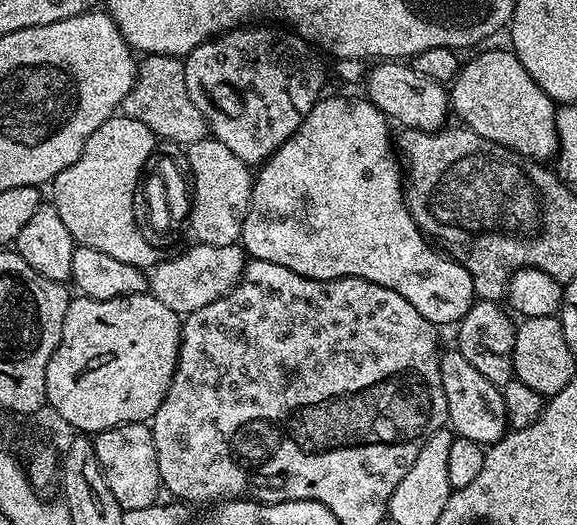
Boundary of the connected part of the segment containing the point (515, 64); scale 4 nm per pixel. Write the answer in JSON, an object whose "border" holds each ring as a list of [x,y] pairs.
{"border":[[[508,47],[489,48],[478,56],[466,59],[452,80],[448,89],[452,115],[458,116],[460,123],[469,131],[479,134],[496,144],[502,144],[510,152],[518,152],[529,160],[549,162],[557,154],[557,109],[558,105],[527,74],[523,62]]]}

